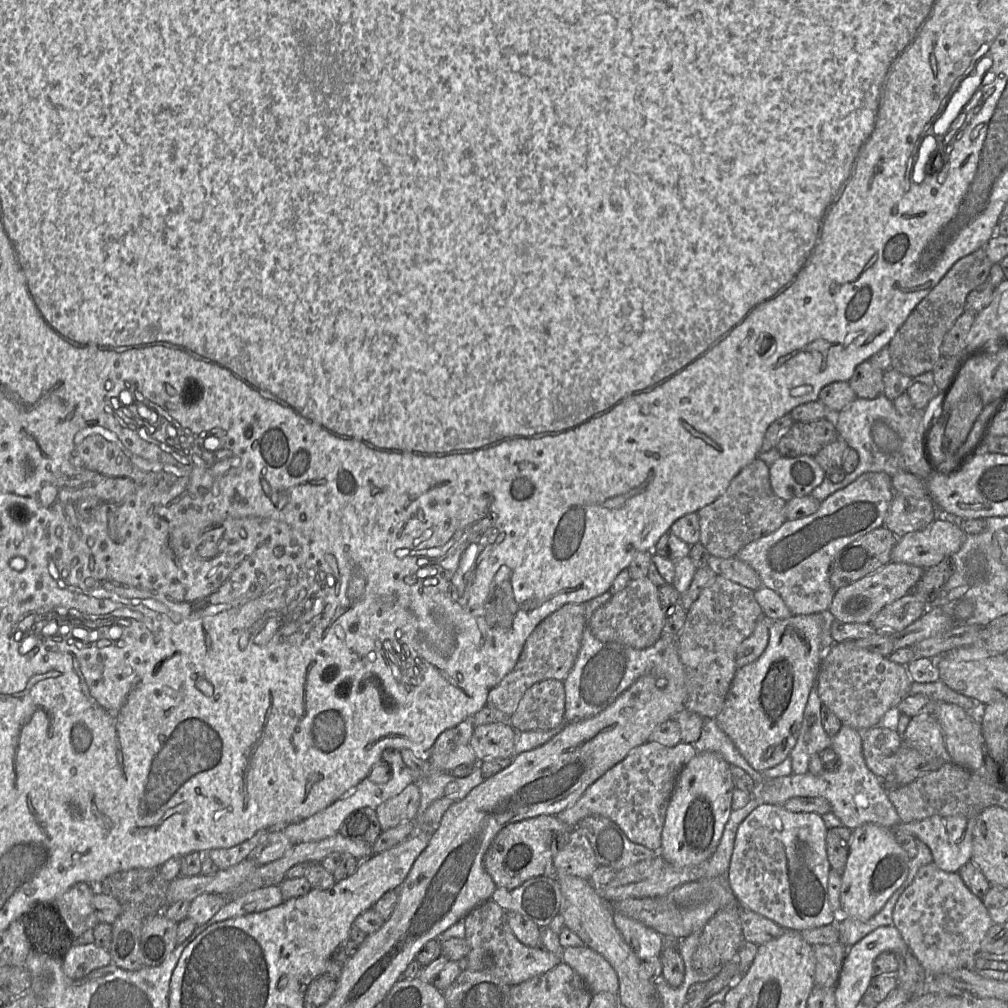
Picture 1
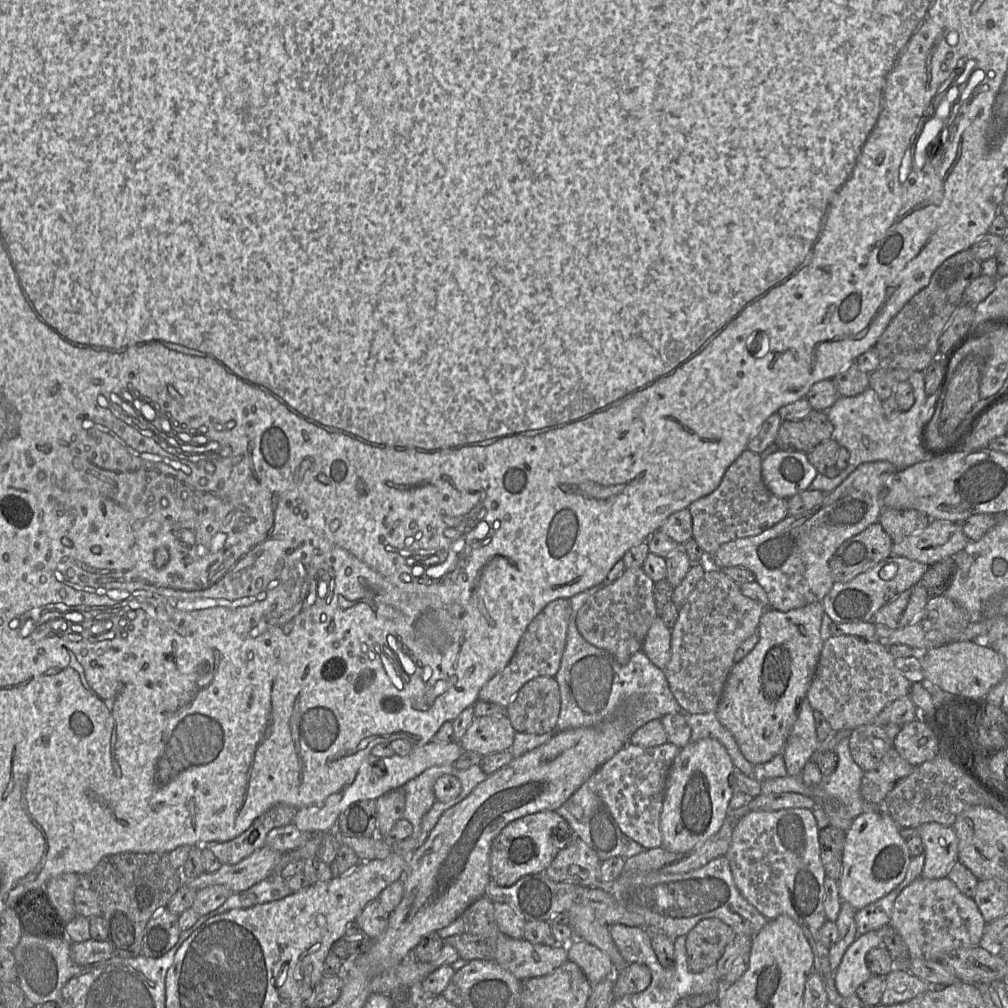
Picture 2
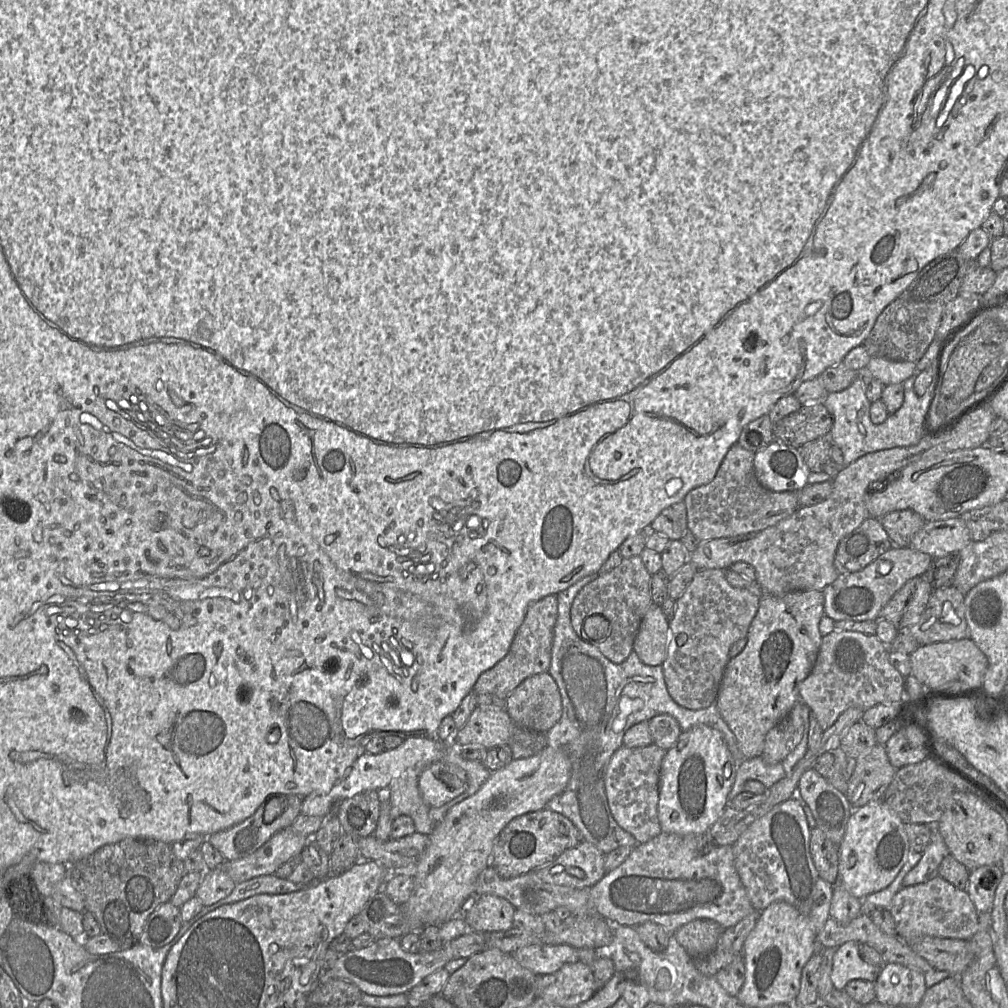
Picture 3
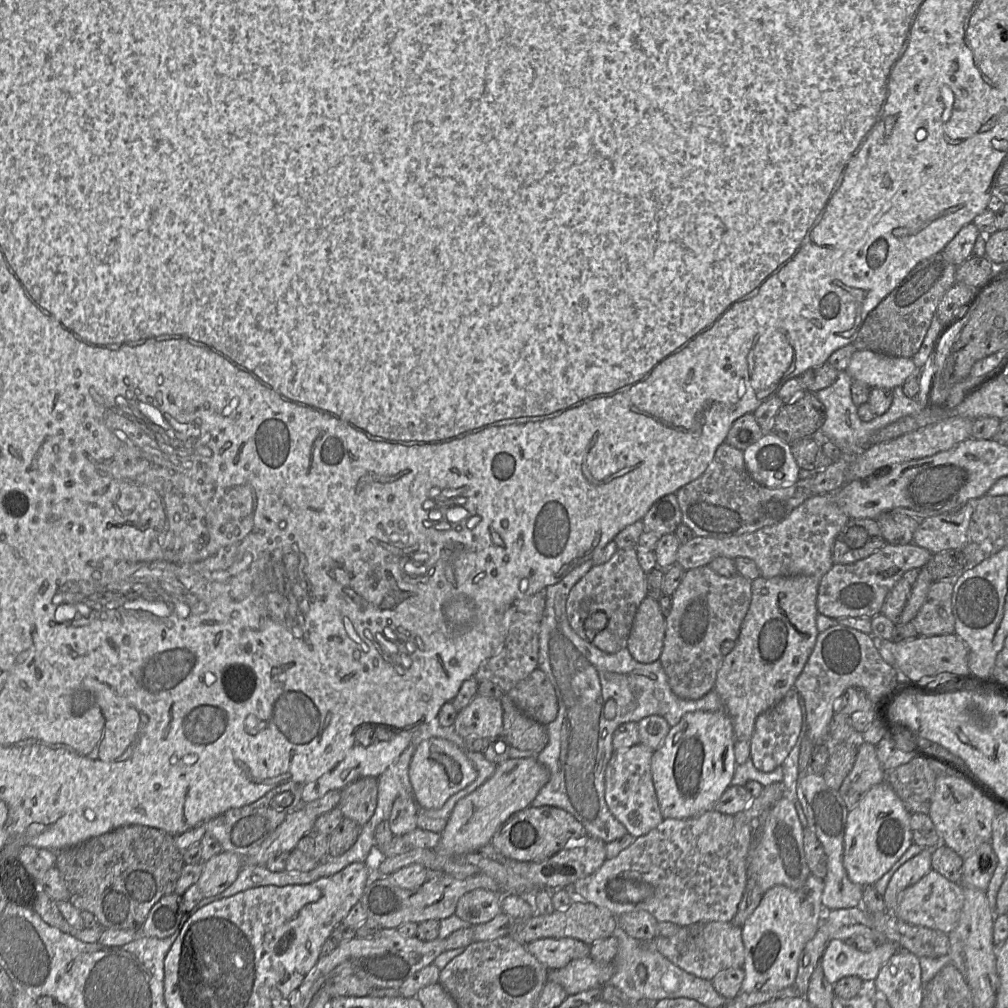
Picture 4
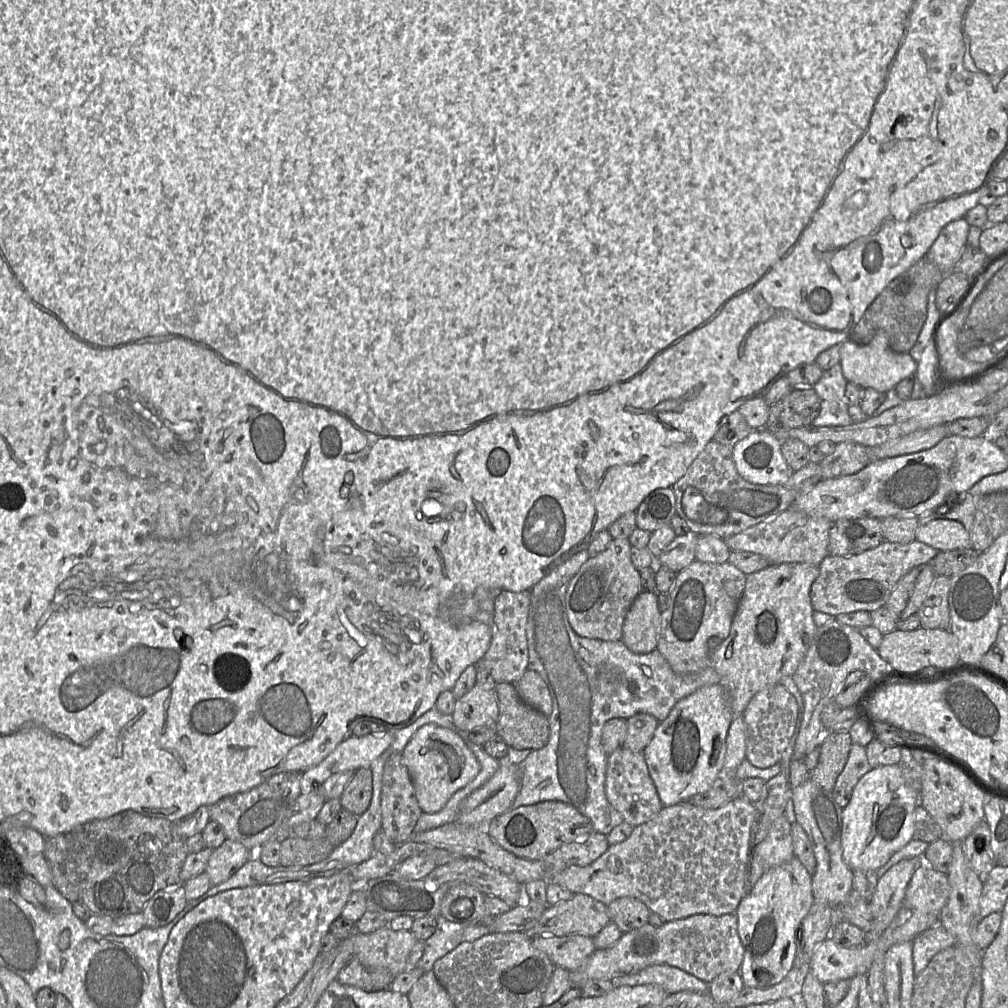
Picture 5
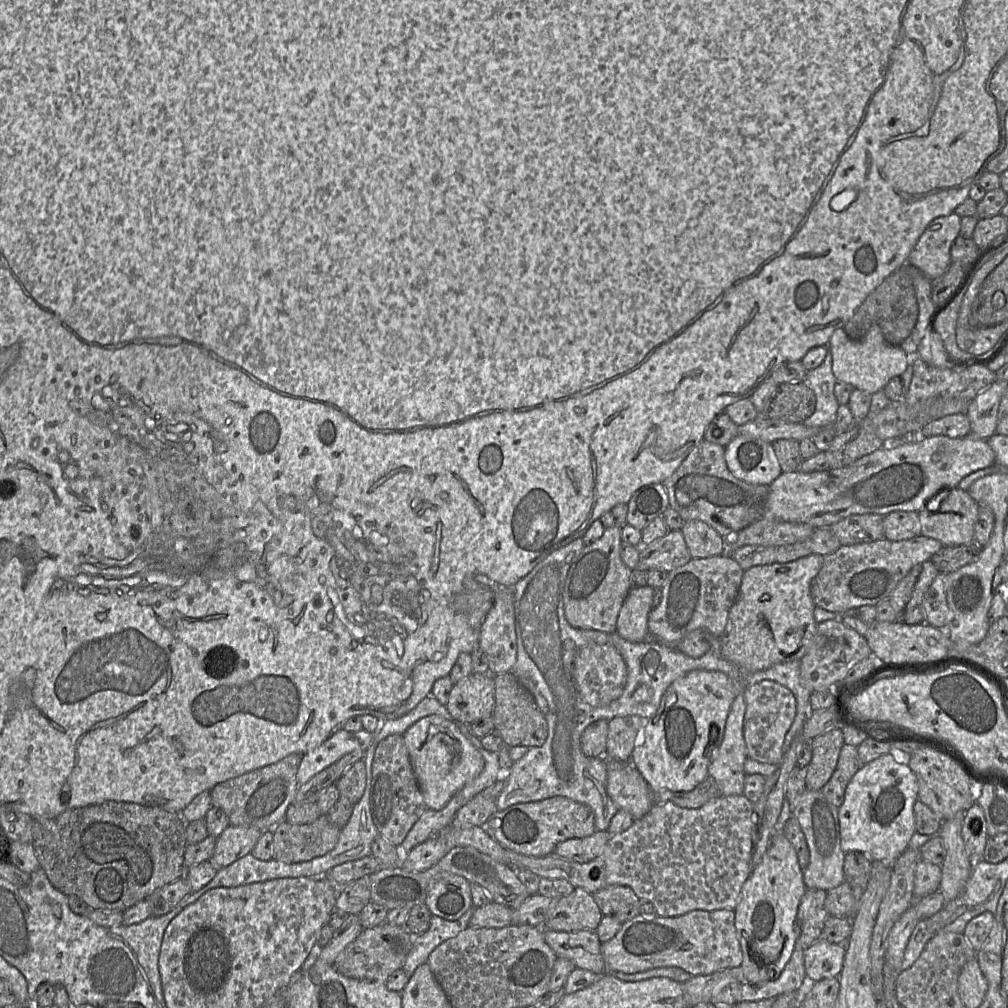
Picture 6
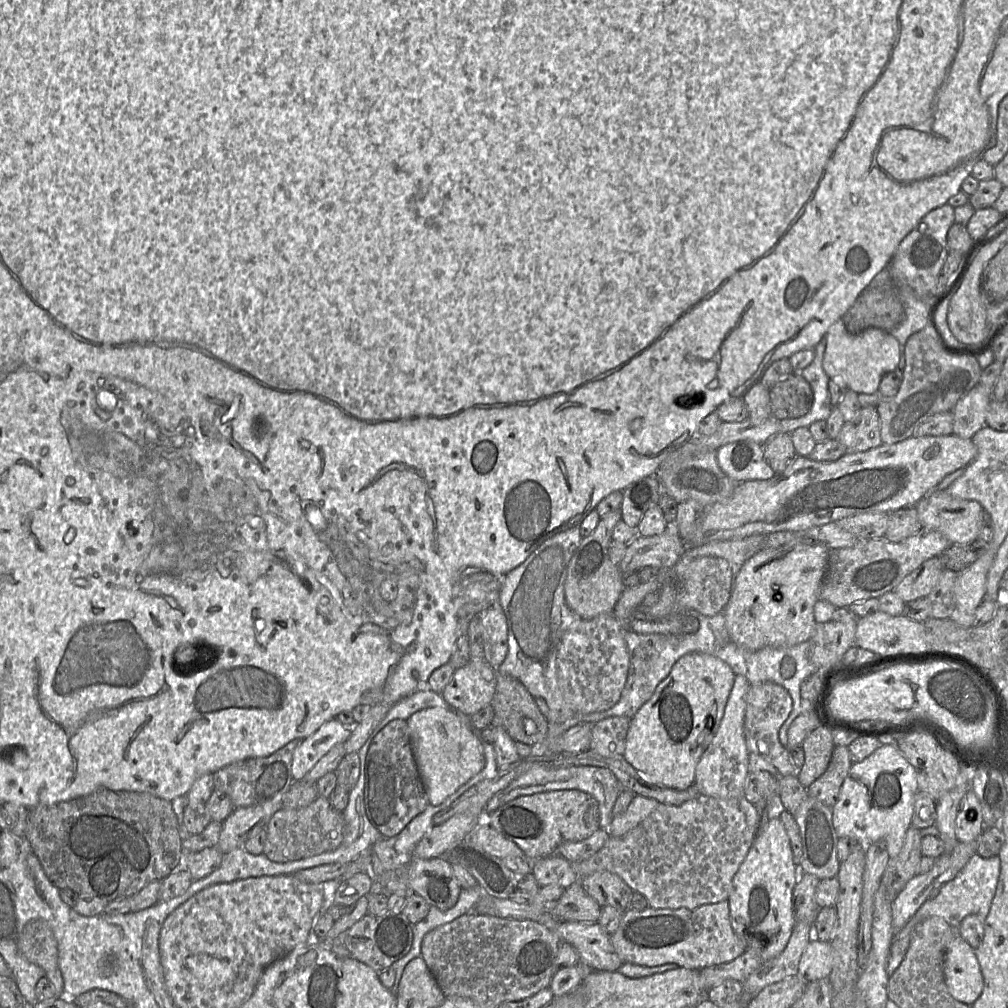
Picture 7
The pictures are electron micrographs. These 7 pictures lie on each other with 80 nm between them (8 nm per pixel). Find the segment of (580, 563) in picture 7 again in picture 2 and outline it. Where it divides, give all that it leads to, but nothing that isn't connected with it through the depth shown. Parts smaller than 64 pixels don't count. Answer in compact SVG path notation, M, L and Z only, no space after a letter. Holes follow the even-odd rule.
M627 568L610 584L604 584L577 611L575 622L581 636L590 644L608 651L619 664L641 651L646 635L659 616L653 595L654 582L643 568Z

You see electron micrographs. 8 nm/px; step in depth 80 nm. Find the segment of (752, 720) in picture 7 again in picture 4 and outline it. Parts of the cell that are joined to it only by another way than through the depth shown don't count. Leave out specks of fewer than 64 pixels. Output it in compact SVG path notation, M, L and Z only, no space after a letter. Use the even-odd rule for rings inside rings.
M791 689L780 702L757 717L749 745L750 758L760 771L770 772L781 765L796 744L802 728L799 696L796 689Z

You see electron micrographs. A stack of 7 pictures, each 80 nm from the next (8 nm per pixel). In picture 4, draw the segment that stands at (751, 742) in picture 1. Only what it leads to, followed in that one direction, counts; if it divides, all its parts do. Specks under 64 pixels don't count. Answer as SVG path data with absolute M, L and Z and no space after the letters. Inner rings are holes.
M796 575L773 578L760 576L751 582L752 598L748 612L733 650L723 658L714 688L723 709L731 718L735 740L750 741L757 717L780 702L803 671L819 634L816 626L819 581L815 576Z

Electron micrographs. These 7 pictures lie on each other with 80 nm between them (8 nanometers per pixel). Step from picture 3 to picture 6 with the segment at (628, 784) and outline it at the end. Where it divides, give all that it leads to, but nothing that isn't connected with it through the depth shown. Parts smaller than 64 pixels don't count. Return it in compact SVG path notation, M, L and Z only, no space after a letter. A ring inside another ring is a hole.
M607 758L607 773L607 794L618 810L629 812L634 822L651 811L655 793L630 761Z

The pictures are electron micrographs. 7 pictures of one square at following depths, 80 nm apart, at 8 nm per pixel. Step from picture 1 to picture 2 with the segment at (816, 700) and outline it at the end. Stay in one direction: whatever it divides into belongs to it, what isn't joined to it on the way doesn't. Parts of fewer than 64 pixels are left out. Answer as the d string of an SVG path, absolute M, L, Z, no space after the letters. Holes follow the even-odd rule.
M804 698L799 708L797 721L781 753L784 757L787 776L801 775L820 745L813 713L814 709Z

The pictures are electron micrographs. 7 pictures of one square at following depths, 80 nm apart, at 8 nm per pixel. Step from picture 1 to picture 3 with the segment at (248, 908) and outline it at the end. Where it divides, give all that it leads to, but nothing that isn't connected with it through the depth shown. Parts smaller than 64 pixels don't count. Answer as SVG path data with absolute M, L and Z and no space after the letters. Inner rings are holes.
M263 875L236 884L232 892L224 899L211 906L203 906L203 910L195 916L201 918L208 912L225 904L232 904L259 894L288 894L304 889L306 885L295 884L288 879L281 879L275 875Z

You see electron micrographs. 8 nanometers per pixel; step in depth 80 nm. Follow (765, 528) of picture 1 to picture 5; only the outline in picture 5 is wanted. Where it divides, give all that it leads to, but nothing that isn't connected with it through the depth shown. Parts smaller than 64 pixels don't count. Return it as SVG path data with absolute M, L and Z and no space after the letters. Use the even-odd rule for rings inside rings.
M711 440L671 488L675 495L676 514L685 520L690 531L698 535L712 534L726 539L777 517L791 508L798 495L809 491L821 480L820 464L809 462L793 472L785 485L753 484L738 473L732 447Z

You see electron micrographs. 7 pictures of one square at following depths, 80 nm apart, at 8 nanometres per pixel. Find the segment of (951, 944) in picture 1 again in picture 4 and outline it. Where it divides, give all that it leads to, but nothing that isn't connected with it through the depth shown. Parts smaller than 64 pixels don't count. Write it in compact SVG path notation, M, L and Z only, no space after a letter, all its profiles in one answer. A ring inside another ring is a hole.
M931 869L917 883L905 889L899 895L895 916L907 924L922 926L948 934L958 924L963 903L964 894L961 885L948 880Z

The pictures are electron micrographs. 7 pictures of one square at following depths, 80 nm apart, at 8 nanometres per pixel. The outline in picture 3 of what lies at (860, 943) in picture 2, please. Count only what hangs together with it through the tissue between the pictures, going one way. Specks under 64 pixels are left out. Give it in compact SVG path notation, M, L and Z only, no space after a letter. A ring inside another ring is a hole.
M850 941L836 947L831 980L837 990L844 991L845 986L855 979L875 982L880 974L882 967L865 962L858 945L858 942Z

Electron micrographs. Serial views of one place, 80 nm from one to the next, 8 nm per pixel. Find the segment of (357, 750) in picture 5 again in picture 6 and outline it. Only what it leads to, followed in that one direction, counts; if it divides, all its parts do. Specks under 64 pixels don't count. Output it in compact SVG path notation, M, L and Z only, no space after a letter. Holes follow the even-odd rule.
M344 728L337 730L320 746L301 756L297 771L298 785L307 783L349 753L356 750L364 753L373 741L373 733L364 729L358 732L348 732Z

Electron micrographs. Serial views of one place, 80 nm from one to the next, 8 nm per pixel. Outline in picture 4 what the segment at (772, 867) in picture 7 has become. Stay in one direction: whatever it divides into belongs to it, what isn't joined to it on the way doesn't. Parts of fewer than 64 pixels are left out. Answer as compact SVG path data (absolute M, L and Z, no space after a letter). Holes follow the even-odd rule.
M811 874L807 878L805 885L800 889L795 890L783 885L777 885L763 893L758 907L747 918L741 928L745 952L743 966L745 978L742 983L742 992L781 990L795 983L800 954L806 943L816 935L818 927L823 921L823 890L823 879Z

